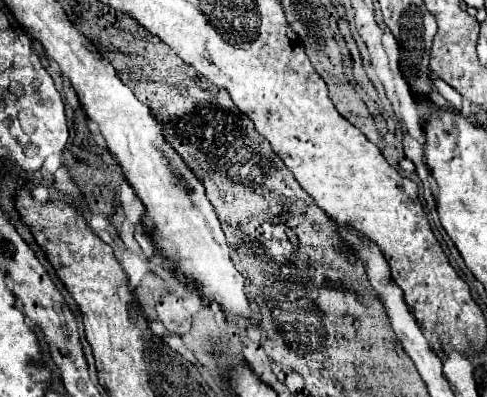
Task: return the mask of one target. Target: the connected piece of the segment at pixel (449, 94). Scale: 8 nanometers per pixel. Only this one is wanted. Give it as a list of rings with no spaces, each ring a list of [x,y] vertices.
[[[431,74],[431,80],[436,91],[442,96],[446,103],[451,107],[462,112],[462,97],[455,89],[447,85],[443,80]]]

